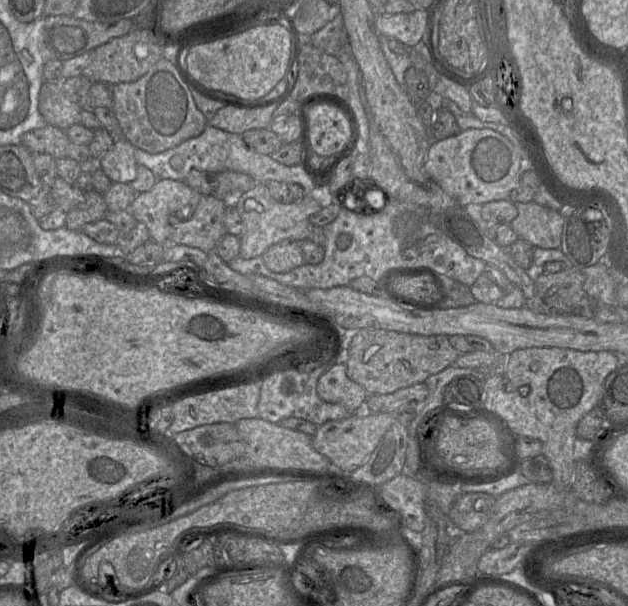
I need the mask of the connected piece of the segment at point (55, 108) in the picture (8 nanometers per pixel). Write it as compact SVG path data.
M44 82L39 92L38 110L46 125L67 130L80 124L83 109L66 96L60 83Z

